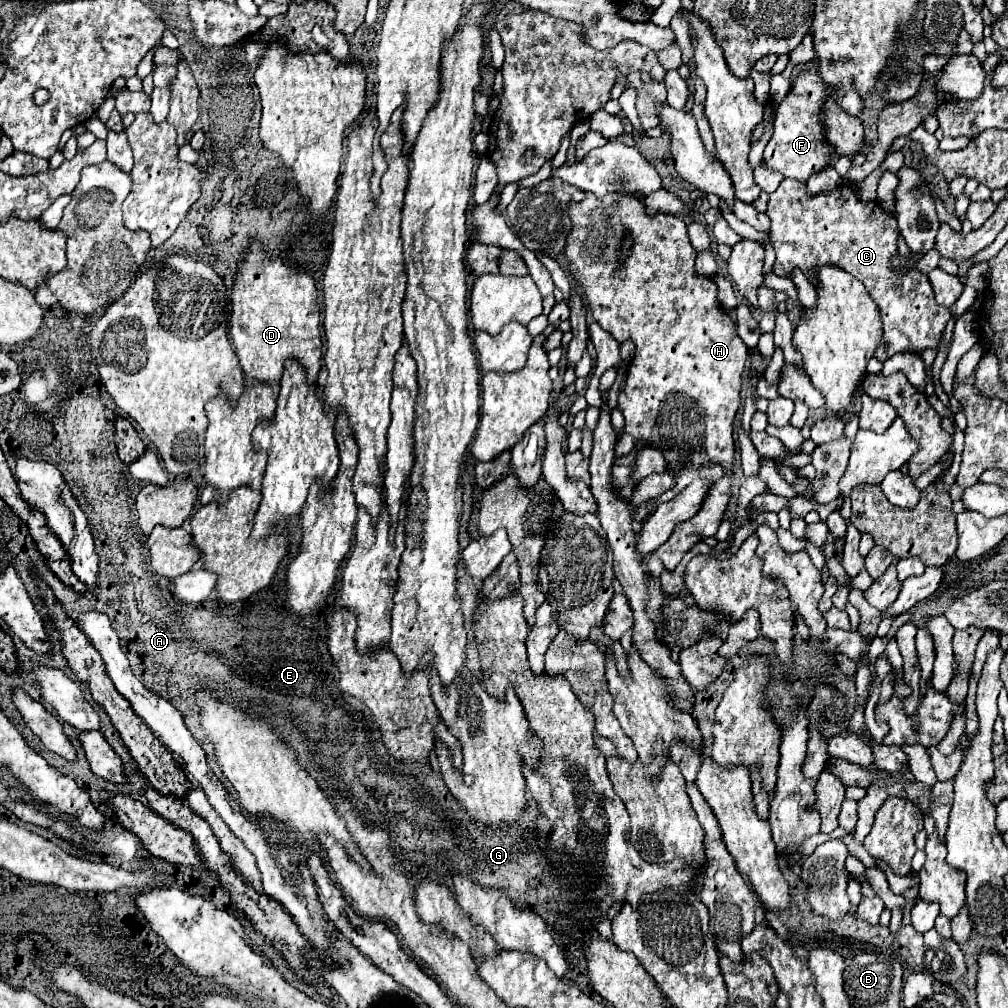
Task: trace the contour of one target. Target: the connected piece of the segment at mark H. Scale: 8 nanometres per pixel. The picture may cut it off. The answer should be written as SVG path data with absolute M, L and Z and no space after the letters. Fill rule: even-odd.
M613 192L603 198L595 198L595 194L585 194L583 202L571 204L571 222L573 232L571 240L567 240L565 256L571 266L573 282L583 294L589 312L603 330L607 330L619 344L625 340L635 342L635 354L627 368L627 382L619 394L619 408L625 416L625 434L617 442L615 456L629 454L635 444L643 440L665 454L671 474L677 474L683 468L701 468L709 464L721 464L725 468L725 476L713 484L697 516L687 524L679 524L671 538L655 550L665 570L671 572L681 562L683 554L689 552L697 542L717 534L717 528L725 516L729 504L729 486L733 478L731 460L735 454L733 418L739 408L741 376L749 350L737 336L733 320L721 312L713 278L695 274L697 252L691 246L687 226L679 216L657 214L649 218L645 214L641 194ZM583 216L589 216L593 220L593 226L587 234L583 234ZM627 232L633 236L633 250L629 258L619 264L617 252Z

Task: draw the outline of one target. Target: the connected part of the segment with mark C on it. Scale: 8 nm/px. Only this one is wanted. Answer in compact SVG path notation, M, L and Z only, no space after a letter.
M785 178L781 182L781 186L769 196L767 216L771 218L769 238L775 248L773 274L789 276L793 268L801 268L805 274L811 274L811 268L815 268L815 266L833 264L833 266L847 270L853 278L863 282L869 296L877 302L879 312L881 312L881 320L883 320L883 340L875 350L877 360L885 362L887 358L891 358L897 352L907 352L907 350L921 350L923 352L927 348L937 348L939 338L951 318L951 312L949 312L949 308L943 308L935 302L933 288L931 288L927 274L923 274L919 270L911 270L911 272L899 276L899 274L891 272L891 268L887 268L887 260L893 254L897 254L899 228L897 228L897 220L893 214L883 212L883 208L879 208L879 204L875 204L875 202L869 202L869 204L859 202L855 188L849 184L839 184L829 194L809 196L805 192L803 182Z

